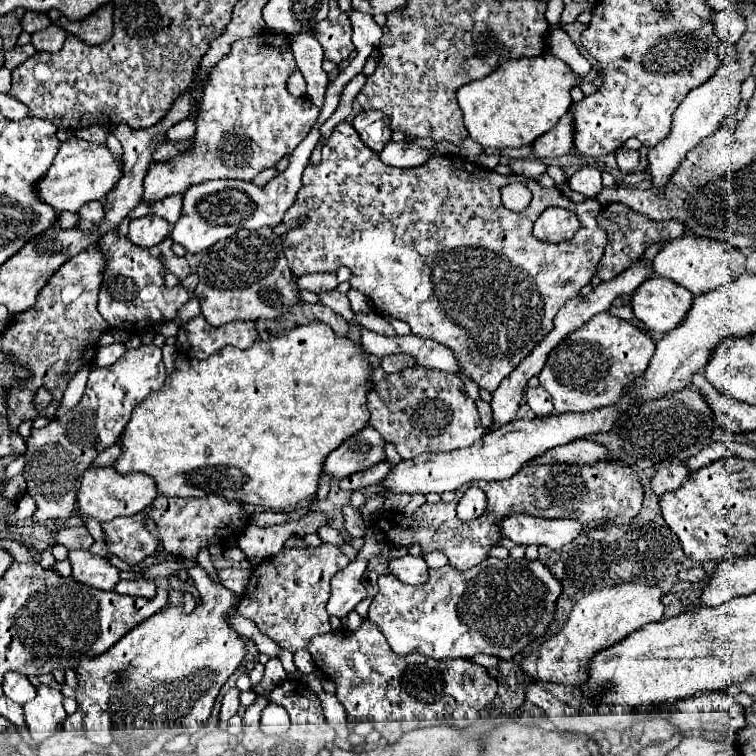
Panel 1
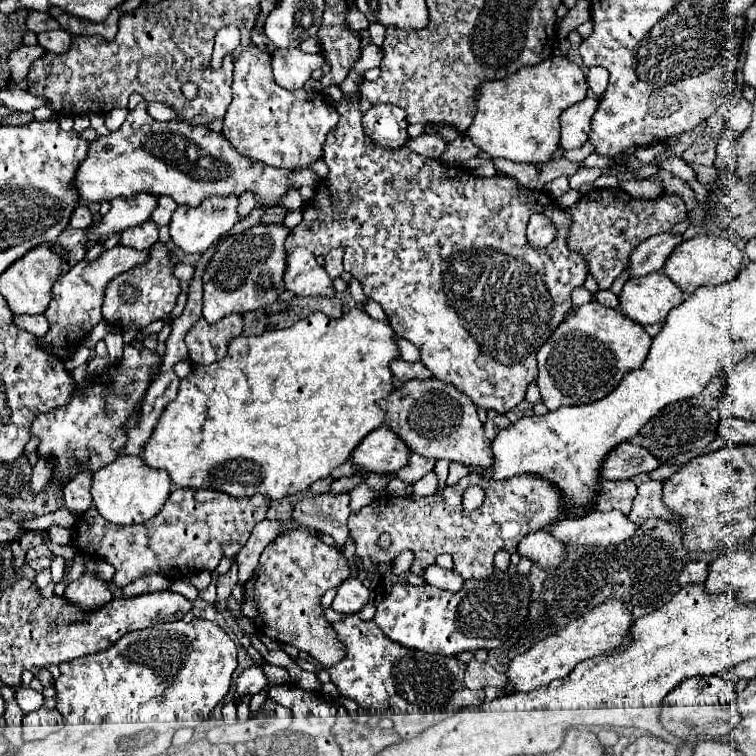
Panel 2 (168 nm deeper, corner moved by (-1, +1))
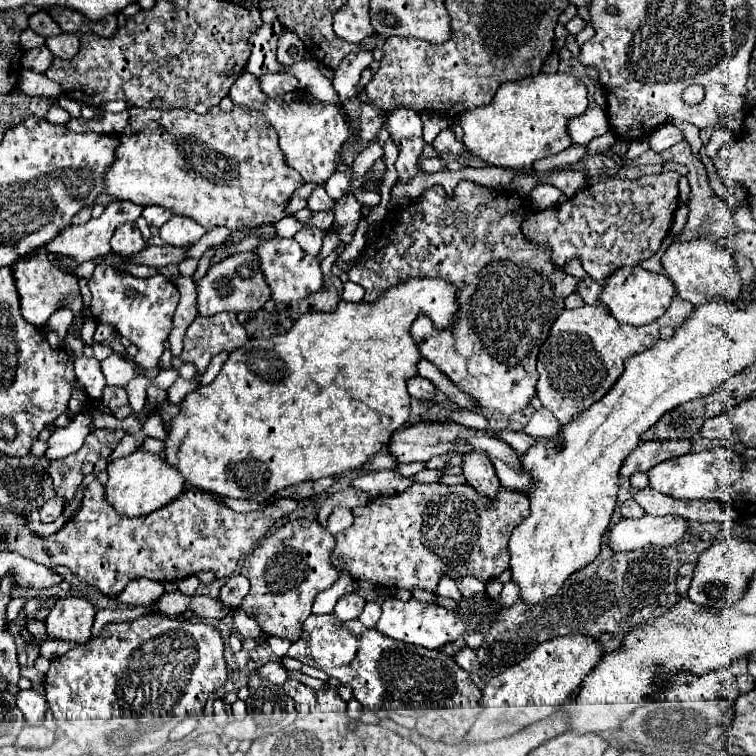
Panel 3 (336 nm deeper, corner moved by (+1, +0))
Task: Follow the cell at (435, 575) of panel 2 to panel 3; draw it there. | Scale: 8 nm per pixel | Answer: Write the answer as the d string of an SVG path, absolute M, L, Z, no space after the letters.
M464 576L464 578L456 580L456 586L462 592L462 596L474 596L474 594L484 592L484 584L472 576Z

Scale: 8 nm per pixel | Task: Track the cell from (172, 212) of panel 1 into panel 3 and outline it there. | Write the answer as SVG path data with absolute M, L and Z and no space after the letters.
M146 206L144 208L144 218L146 218L148 226L160 228L166 220L172 218L172 212L168 212L168 208L164 208L164 206Z

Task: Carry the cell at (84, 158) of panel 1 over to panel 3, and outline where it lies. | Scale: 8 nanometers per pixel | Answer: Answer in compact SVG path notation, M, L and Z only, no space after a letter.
M130 106L130 120L124 132L120 132L114 162L104 172L106 194L130 200L140 206L164 206L174 214L188 216L200 222L206 230L214 226L256 228L262 224L274 224L284 218L284 208L294 190L304 186L302 176L284 164L284 156L278 148L276 134L260 112L252 112L242 106L234 106L232 112L222 112L214 106L208 114L196 114L190 108L156 110Z

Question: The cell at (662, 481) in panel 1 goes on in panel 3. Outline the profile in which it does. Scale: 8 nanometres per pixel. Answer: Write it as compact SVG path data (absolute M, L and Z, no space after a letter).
M626 500L622 506L620 506L620 512L624 518L640 518L640 516L646 516L644 508L636 502L636 500Z

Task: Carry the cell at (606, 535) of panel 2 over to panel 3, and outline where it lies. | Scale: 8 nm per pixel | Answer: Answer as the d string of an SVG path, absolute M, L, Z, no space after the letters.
M642 516L640 520L622 518L608 530L608 546L614 552L638 550L648 544L674 544L688 532L688 520L680 516Z

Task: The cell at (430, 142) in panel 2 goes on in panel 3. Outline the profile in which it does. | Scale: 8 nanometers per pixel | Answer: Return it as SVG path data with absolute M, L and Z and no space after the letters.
M450 128L442 130L430 146L432 146L440 156L444 156L444 154L462 154L462 152L464 152L464 146L454 138L454 132L452 132Z

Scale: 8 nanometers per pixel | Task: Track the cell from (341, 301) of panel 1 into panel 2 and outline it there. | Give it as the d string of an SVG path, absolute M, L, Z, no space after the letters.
M294 247L286 253L284 269L284 287L294 295L312 295L312 297L334 297L332 279L326 269L316 263L314 255L302 247Z

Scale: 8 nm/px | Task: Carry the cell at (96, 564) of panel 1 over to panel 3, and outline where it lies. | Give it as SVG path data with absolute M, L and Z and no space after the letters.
M70 596L56 602L46 618L46 630L54 640L86 642L94 624L96 608L88 598Z

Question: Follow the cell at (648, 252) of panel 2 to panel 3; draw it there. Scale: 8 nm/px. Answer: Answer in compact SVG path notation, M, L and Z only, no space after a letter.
M680 142L668 150L662 152L662 158L664 160L672 160L672 162L682 162L690 172L692 172L692 178L690 180L690 188L692 188L692 198L690 198L690 216L688 216L688 222L684 224L682 232L676 234L676 242L686 242L686 240L692 240L692 238L700 238L704 234L716 234L716 236L724 236L727 241L732 242L734 236L736 236L736 230L738 226L734 224L732 220L732 214L730 214L730 208L714 194L714 190L708 186L708 178L706 178L706 168L702 166L702 162L692 154L690 150L690 144L688 142Z

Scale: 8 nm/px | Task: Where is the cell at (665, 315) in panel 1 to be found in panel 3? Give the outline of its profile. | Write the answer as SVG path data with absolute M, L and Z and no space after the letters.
M640 266L634 268L620 268L616 270L606 282L604 282L604 290L600 300L604 304L608 304L610 314L624 324L632 324L632 326L644 326L650 324L654 320L658 320L666 308L670 306L670 300L674 298L676 290L672 280L666 274L656 274L656 272L648 272Z

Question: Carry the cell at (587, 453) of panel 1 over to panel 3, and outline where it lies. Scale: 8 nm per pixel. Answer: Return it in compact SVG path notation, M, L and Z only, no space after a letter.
M668 440L668 442L640 442L636 446L636 452L624 460L624 468L620 468L620 476L630 478L634 472L648 472L652 466L676 458L690 452L692 442L688 440Z

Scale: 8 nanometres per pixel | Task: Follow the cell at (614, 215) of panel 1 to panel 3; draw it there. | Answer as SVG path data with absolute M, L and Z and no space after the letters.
M662 172L654 176L642 176L638 180L618 180L604 178L592 186L586 186L576 196L568 198L554 208L534 212L522 224L522 232L526 238L538 244L546 244L552 248L552 260L558 266L566 266L570 260L578 258L586 274L594 282L604 282L614 270L622 266L636 266L638 262L650 258L660 248L662 240L670 234L674 210L678 206L678 172Z

